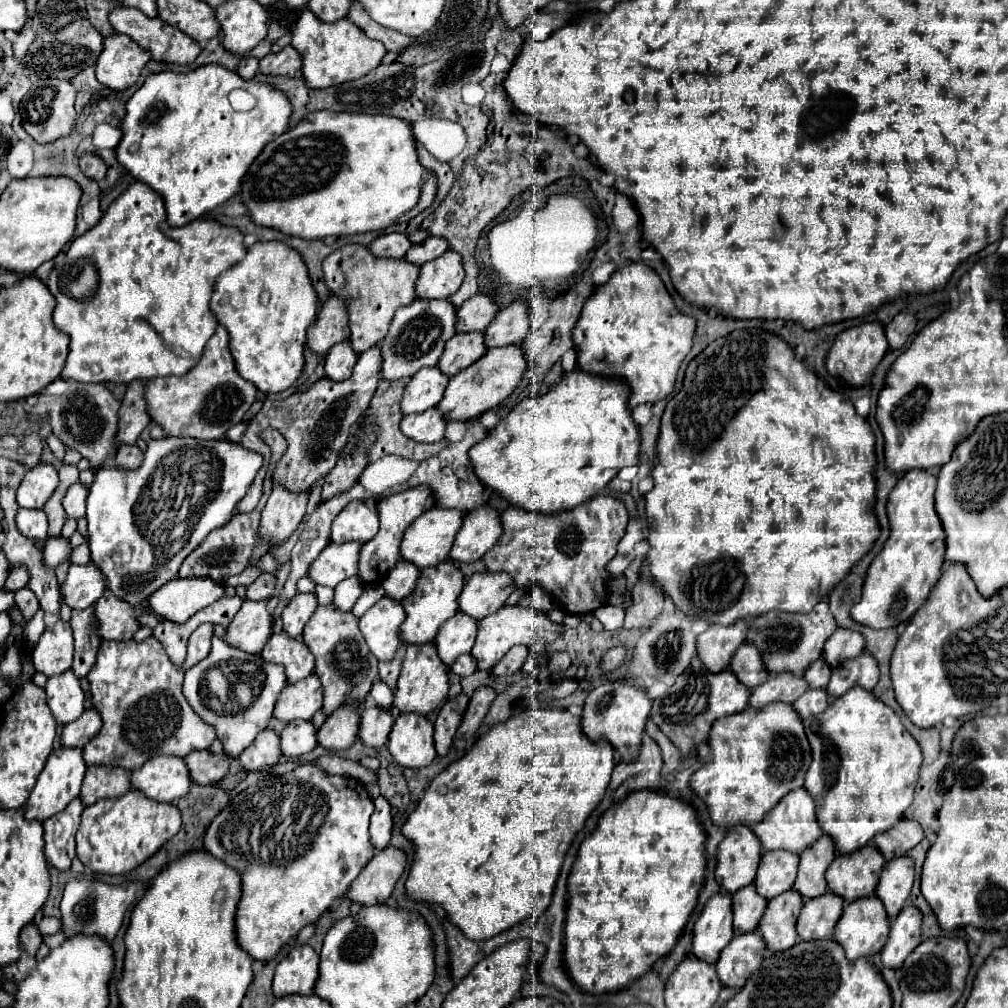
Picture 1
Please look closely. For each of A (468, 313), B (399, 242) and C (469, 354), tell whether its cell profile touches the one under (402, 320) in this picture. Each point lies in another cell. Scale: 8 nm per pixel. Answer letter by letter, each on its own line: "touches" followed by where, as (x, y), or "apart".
A: touches (454, 320)
B: apart
C: touches (443, 349)

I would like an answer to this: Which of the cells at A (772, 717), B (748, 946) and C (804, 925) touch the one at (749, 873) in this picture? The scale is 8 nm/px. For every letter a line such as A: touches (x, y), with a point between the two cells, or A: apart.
A: touches (739, 824)
B: apart
C: apart

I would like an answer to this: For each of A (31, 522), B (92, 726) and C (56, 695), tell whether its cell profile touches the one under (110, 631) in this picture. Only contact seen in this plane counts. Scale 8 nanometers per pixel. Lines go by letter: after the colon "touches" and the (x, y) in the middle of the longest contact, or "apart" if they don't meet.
A: apart
B: apart
C: apart

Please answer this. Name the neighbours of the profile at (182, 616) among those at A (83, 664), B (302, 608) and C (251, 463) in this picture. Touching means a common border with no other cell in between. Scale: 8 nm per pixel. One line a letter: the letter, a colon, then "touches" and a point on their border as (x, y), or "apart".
A: apart
B: apart
C: touches (158, 588)

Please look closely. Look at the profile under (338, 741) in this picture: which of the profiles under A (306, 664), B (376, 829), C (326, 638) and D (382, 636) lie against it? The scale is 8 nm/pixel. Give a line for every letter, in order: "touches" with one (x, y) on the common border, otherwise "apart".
A: apart
B: apart
C: touches (342, 706)
D: apart

